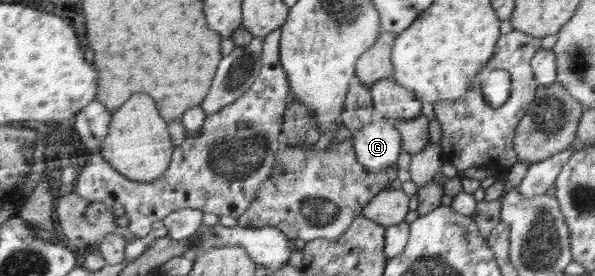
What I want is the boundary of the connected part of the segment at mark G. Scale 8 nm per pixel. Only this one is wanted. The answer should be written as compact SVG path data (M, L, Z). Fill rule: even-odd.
M391 119L371 122L353 136L357 158L369 172L381 173L398 162L402 152L402 135Z

